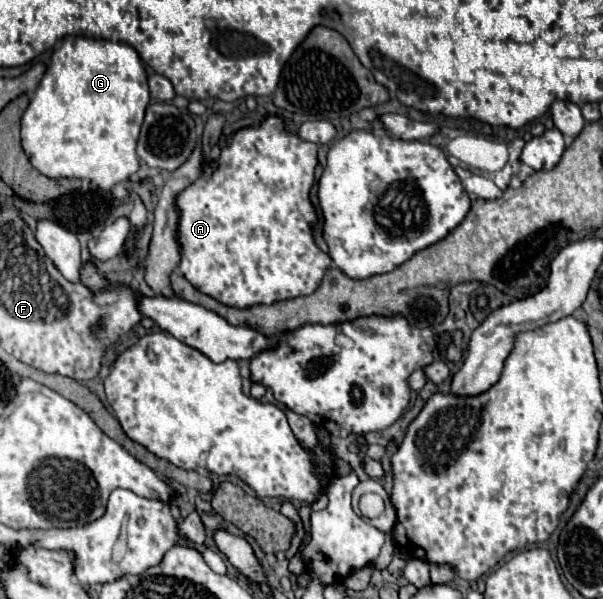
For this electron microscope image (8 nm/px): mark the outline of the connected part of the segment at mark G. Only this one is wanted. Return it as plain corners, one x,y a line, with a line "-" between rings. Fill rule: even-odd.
66,36
60,46
56,48
54,56
52,56
52,64
48,66
42,82
36,88
34,98
30,100
24,116
22,116
22,148
26,152
26,156
30,158
30,164
42,172
48,178
86,178
92,187
102,191
109,192
114,184
128,180
134,172
138,172
138,156
136,156
136,142
138,142
138,134
140,134
140,126
144,120
144,110
148,106
150,94
148,94
148,84
146,84
146,72
144,66
140,62
138,52
134,52
132,46
122,44
122,42
110,42
110,40
94,40
94,38
86,38
86,36

